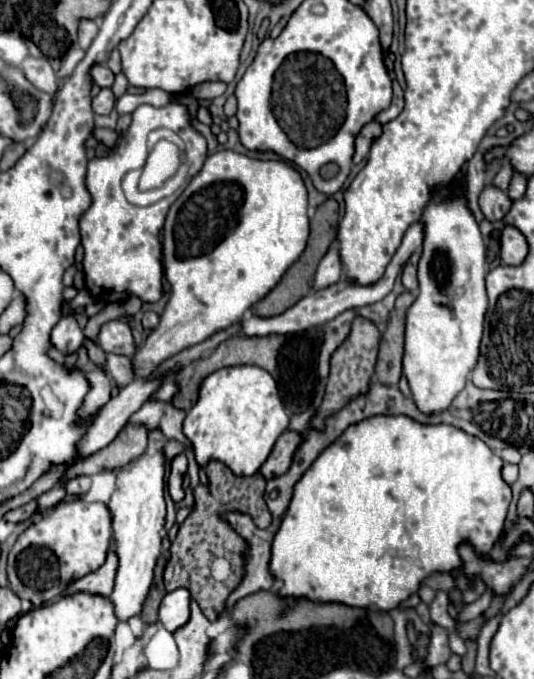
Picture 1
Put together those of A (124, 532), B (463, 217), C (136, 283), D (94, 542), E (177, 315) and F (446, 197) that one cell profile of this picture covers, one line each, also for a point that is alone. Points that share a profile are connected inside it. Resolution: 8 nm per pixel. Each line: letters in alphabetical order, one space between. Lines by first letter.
A
B F
C
D
E

